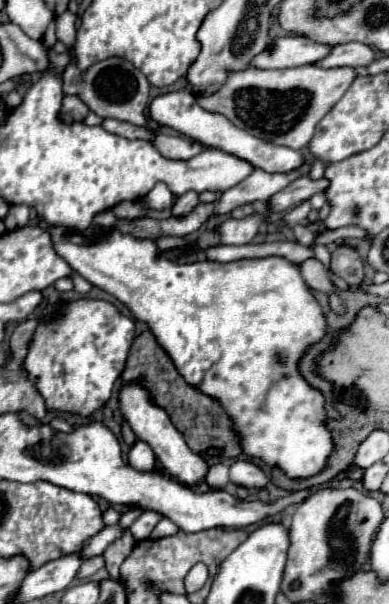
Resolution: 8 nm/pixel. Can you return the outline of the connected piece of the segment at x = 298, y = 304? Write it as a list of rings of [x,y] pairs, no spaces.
[[[40,219],[38,225],[42,229],[48,229],[56,253],[70,263],[70,267],[72,267],[74,273],[82,275],[92,285],[96,285],[96,287],[108,291],[110,295],[114,295],[116,299],[120,299],[138,321],[148,323],[148,327],[152,329],[152,333],[156,333],[156,341],[160,341],[160,347],[172,357],[172,361],[176,361],[176,369],[184,377],[184,381],[188,381],[188,385],[192,385],[194,389],[200,389],[204,395],[216,399],[222,405],[222,409],[226,411],[228,419],[232,421],[232,429],[236,429],[236,433],[240,435],[240,447],[242,447],[242,453],[244,455],[262,459],[270,467],[278,467],[290,479],[306,479],[306,477],[312,477],[312,475],[318,475],[320,471],[324,471],[324,467],[328,465],[330,455],[336,449],[336,443],[334,443],[334,437],[332,437],[332,433],[328,429],[328,413],[324,409],[326,397],[324,397],[324,393],[320,389],[314,389],[302,377],[302,373],[300,373],[300,359],[308,353],[308,349],[312,345],[316,345],[318,341],[322,341],[328,335],[328,325],[326,325],[326,315],[324,315],[320,303],[314,299],[314,295],[308,289],[308,285],[306,285],[306,281],[304,281],[302,273],[300,273],[300,267],[296,263],[292,263],[286,257],[280,257],[280,255],[262,257],[262,259],[240,259],[240,261],[232,261],[232,263],[214,263],[214,261],[180,263],[180,261],[166,259],[160,253],[160,249],[154,245],[154,241],[140,241],[138,237],[128,237],[128,233],[120,233],[118,229],[106,229],[106,231],[102,231],[100,227],[90,225],[86,231],[82,231],[82,235],[84,237],[94,237],[94,241],[88,241],[88,243],[72,243],[70,241],[72,233],[80,233],[80,231],[76,231],[72,227],[66,227],[66,225],[48,225],[44,219]]]

